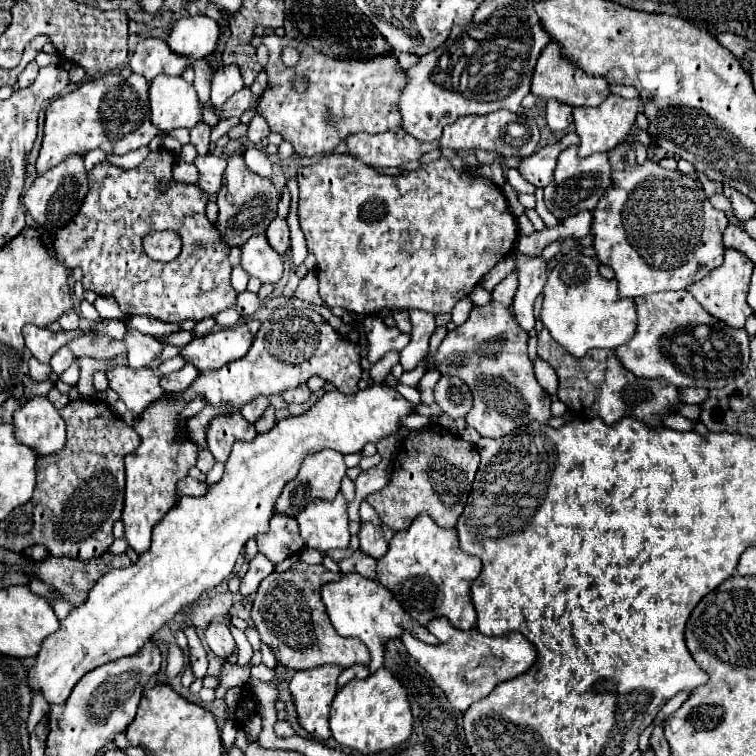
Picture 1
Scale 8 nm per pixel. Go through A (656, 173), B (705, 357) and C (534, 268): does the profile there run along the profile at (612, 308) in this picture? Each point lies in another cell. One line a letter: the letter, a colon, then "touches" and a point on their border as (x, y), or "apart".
A: touches (618, 291)
B: touches (636, 325)
C: touches (545, 281)

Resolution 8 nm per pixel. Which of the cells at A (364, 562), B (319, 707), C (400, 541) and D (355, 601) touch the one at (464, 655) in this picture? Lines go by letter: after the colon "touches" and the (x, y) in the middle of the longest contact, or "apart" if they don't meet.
A: apart
B: apart
C: touches (450, 623)
D: touches (422, 640)

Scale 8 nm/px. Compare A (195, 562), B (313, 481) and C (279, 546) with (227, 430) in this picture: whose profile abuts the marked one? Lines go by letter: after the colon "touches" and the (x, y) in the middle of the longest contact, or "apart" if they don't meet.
A: touches (236, 442)
B: apart
C: apart

